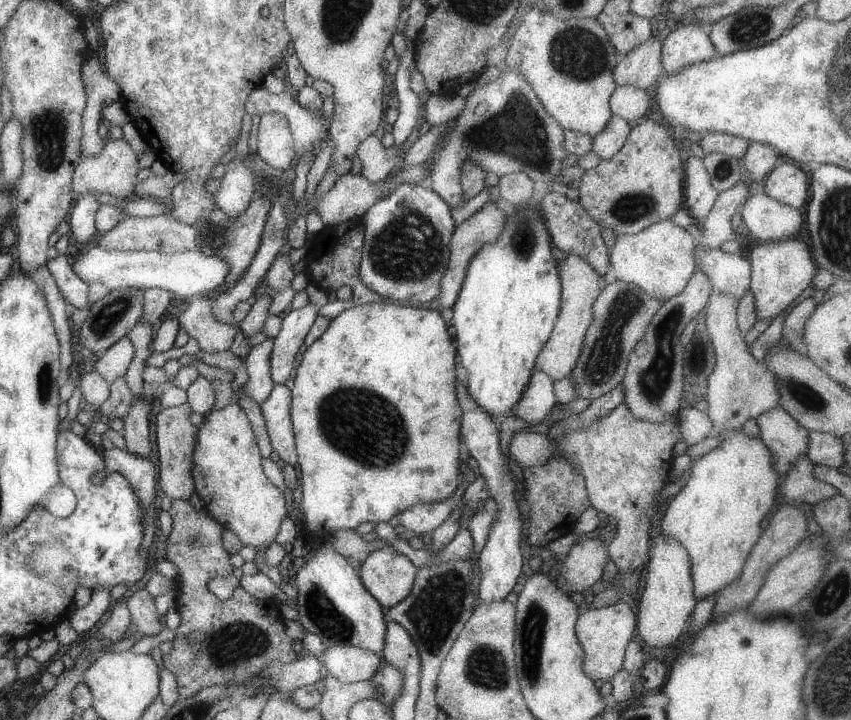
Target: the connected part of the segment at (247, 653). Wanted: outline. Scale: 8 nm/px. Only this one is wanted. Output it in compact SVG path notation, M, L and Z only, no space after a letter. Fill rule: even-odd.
M172 500L167 512L171 516L171 531L167 537L165 560L172 562L177 568L176 594L173 602L175 602L175 610L181 616L181 622L174 630L172 651L167 652L165 656L158 656L158 658L160 663L173 674L177 682L178 699L189 698L207 686L247 684L269 662L291 663L295 661L296 656L292 648L293 640L285 634L279 603L276 600L254 598L238 587L231 592L230 598L219 601L219 598L215 598L207 589L207 582L210 582L215 576L229 576L234 570L229 562L230 555L222 548L223 528L205 512L205 508L197 512L188 501ZM197 631L204 634L203 639L189 644L187 636L191 632Z

